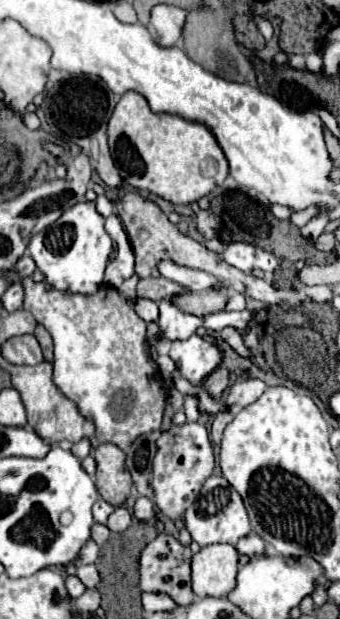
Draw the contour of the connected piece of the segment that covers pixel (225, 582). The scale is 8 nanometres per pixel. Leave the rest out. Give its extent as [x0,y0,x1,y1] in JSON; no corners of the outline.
[191,543,237,597]

